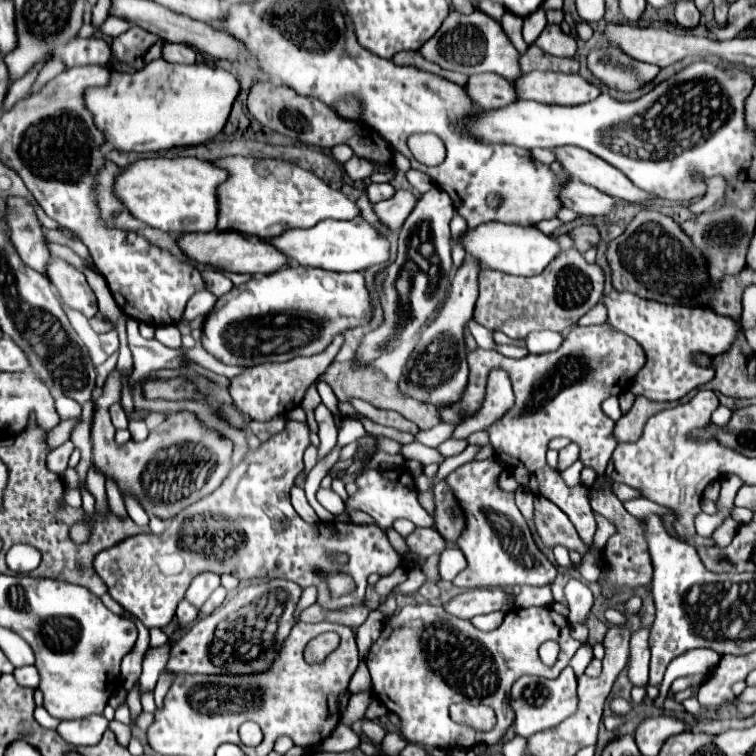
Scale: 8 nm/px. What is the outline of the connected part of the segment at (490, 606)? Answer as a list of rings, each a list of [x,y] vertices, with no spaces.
[[[476,588],[458,594],[454,600],[444,604],[448,614],[456,614],[458,618],[474,618],[478,614],[490,612],[508,612],[514,608],[514,598],[510,592],[502,588]]]

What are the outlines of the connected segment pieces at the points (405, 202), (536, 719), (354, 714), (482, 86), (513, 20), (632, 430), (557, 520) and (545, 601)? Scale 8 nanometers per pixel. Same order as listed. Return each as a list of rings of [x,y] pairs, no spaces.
[[[398,190],[390,200],[374,204],[374,212],[390,230],[398,230],[414,210],[416,200],[418,198],[410,190]]]
[[[566,666],[556,680],[546,680],[538,676],[520,676],[510,694],[510,704],[516,714],[514,718],[514,732],[516,736],[528,736],[546,728],[560,724],[564,718],[574,714],[576,710],[576,676],[570,666]]]
[[[372,692],[352,694],[350,700],[348,700],[348,708],[346,708],[346,712],[342,712],[342,722],[344,722],[344,724],[350,724],[352,720],[362,718],[366,706],[370,704],[370,700],[372,700]]]
[[[474,74],[466,88],[468,96],[484,110],[498,110],[518,100],[514,82],[496,74]]]
[[[504,14],[504,18],[500,20],[500,24],[502,24],[502,30],[508,34],[508,38],[510,38],[510,42],[514,44],[514,48],[518,50],[518,52],[524,52],[526,48],[528,48],[528,44],[524,42],[524,38],[522,38],[522,32],[520,32],[520,28],[522,28],[522,20],[518,20],[514,14]]]
[[[644,396],[634,400],[634,406],[616,422],[614,434],[620,442],[636,442],[642,434],[644,422],[657,412],[665,409],[665,402],[650,402]]]
[[[548,498],[534,500],[534,526],[542,544],[550,550],[564,546],[568,552],[576,550],[581,556],[588,552],[588,547],[576,534],[576,528],[568,522],[568,516],[562,510],[556,510]]]
[[[520,586],[518,592],[518,608],[526,606],[552,606],[552,592],[550,588],[532,588],[532,586]]]

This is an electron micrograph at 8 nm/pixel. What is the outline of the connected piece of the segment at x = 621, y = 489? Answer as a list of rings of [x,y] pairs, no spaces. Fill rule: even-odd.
[[[615,482],[613,484],[613,491],[622,502],[642,497],[642,494],[639,491],[623,483]]]

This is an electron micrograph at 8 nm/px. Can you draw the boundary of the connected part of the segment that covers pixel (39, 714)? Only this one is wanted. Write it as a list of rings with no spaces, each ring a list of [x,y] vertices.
[[[38,706],[38,708],[36,708],[34,718],[36,718],[44,728],[50,728],[50,730],[54,730],[54,728],[60,724],[60,720],[58,720],[58,718],[54,718],[54,716],[50,716],[42,706]]]

